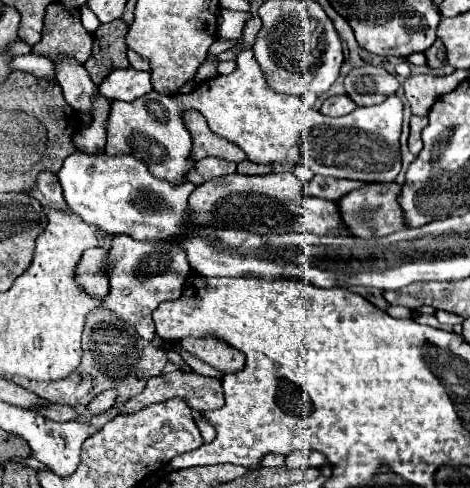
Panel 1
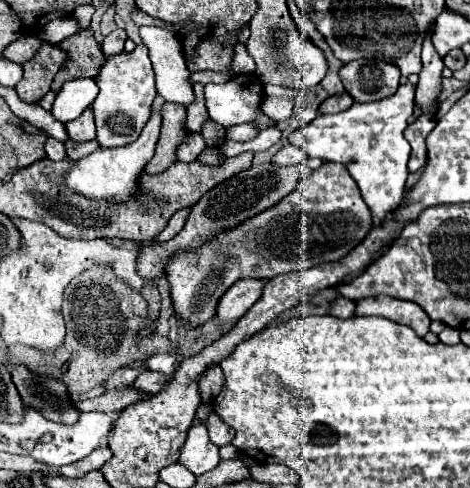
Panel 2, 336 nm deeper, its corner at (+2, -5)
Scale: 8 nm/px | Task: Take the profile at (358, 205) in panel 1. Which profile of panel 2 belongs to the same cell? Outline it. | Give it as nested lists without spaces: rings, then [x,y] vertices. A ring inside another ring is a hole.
[[[325,161],[309,177],[301,179],[297,189],[291,191],[287,197],[283,197],[277,205],[245,219],[243,225],[239,223],[237,227],[223,229],[217,237],[205,241],[197,249],[189,249],[189,251],[179,249],[177,253],[173,253],[173,257],[169,257],[169,261],[165,265],[165,275],[171,285],[173,311],[189,327],[199,327],[217,315],[219,299],[235,281],[245,279],[245,277],[273,279],[277,275],[305,271],[305,269],[311,269],[311,267],[317,267],[323,263],[339,261],[353,247],[357,247],[369,231],[371,231],[371,213],[369,213],[369,207],[365,205],[365,201],[361,199],[359,187],[355,185],[353,177],[345,169],[345,165]]]

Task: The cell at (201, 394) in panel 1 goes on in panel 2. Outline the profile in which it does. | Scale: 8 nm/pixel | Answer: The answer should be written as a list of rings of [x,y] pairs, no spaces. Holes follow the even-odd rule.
[[[211,411],[211,417],[207,417],[207,425],[209,425],[209,437],[215,445],[223,447],[223,445],[229,445],[235,437],[235,431],[231,427],[227,427],[215,411]]]

